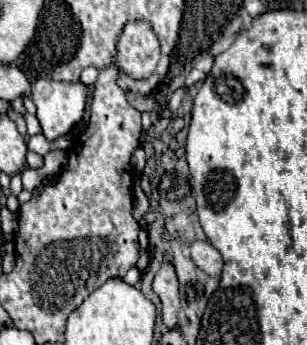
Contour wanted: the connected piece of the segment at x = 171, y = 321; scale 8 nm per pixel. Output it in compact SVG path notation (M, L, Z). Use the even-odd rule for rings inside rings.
M164 263L162 269L156 273L154 283L152 283L154 293L158 293L162 301L162 319L168 329L178 327L178 309L180 309L180 299L178 299L178 277L176 269L170 263Z

